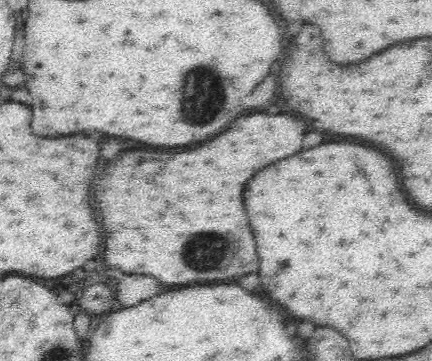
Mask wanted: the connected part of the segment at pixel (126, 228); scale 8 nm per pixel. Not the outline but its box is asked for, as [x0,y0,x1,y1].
[96,113,306,285]

